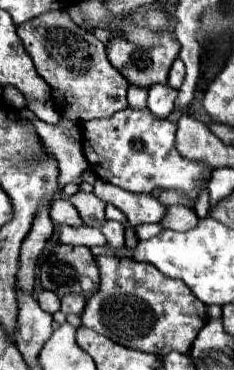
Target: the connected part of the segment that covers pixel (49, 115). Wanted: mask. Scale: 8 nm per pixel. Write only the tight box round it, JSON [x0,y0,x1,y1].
[28,100,58,124]

